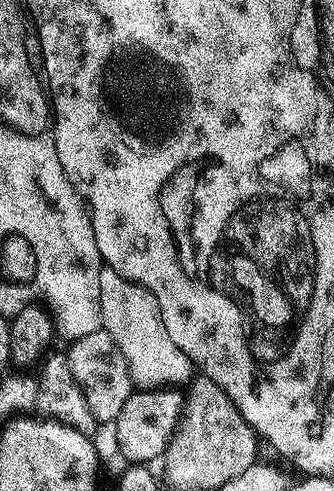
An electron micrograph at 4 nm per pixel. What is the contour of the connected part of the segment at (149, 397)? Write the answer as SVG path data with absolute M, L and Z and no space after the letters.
M173 387L143 388L131 392L112 425L114 436L118 439L118 452L126 459L124 461L131 465L149 465L150 460L157 461L165 453L182 416L184 396L178 392L181 391Z

